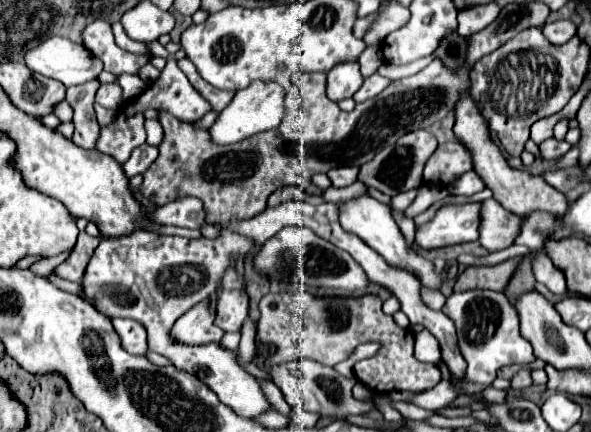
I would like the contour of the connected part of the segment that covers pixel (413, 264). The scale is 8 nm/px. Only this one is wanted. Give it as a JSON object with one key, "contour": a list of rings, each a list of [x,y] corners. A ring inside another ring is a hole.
{"contour":[[[360,197],[360,199],[348,201],[348,203],[340,203],[340,225],[348,233],[354,233],[362,241],[366,241],[374,251],[378,251],[388,261],[388,265],[404,269],[408,273],[414,273],[424,287],[428,287],[428,289],[440,289],[444,285],[442,273],[436,271],[436,267],[434,267],[432,261],[424,259],[420,253],[416,253],[412,249],[412,245],[406,243],[406,239],[400,233],[396,221],[392,219],[390,209],[386,205],[382,205],[380,201],[376,201],[374,197]]]}

